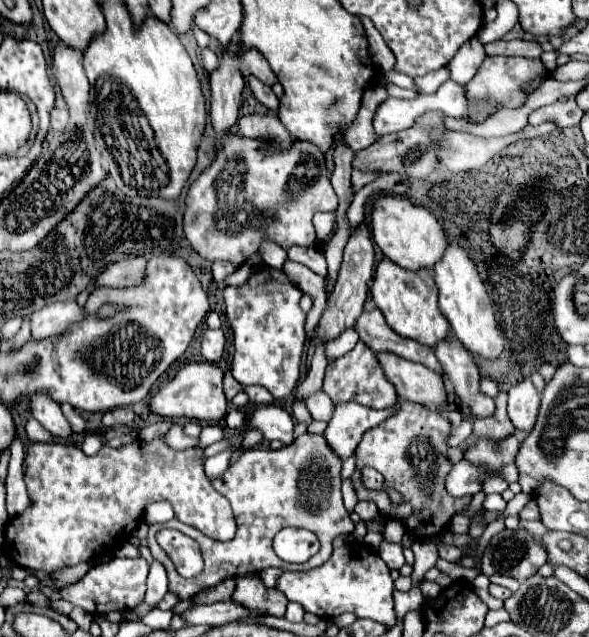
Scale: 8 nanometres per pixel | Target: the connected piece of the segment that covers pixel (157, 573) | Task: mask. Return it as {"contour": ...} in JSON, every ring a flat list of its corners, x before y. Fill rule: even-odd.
{"contour":[[153,561,151,571,149,571,149,577,147,577,145,599,143,599,143,603,137,605,137,609,131,609,131,611,141,621,163,599,165,593,167,593,167,575,165,575,165,569,163,569,163,565,159,561]]}

